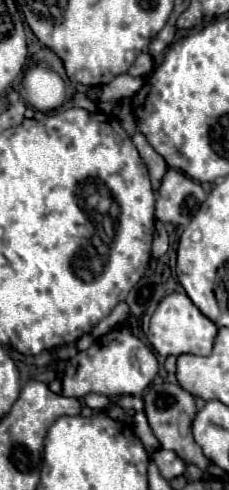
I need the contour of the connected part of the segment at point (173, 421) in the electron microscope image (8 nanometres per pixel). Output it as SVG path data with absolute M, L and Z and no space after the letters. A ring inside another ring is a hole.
M154 383L144 393L144 413L146 413L148 421L150 421L150 427L152 427L154 435L162 443L162 449L172 449L174 453L178 453L178 457L182 461L194 463L200 469L206 469L210 465L210 461L202 455L202 449L194 443L192 433L190 433L190 423L192 423L192 419L196 415L194 395L190 395L178 383L176 385L172 385L172 383ZM194 453L198 453L198 455L194 455Z

